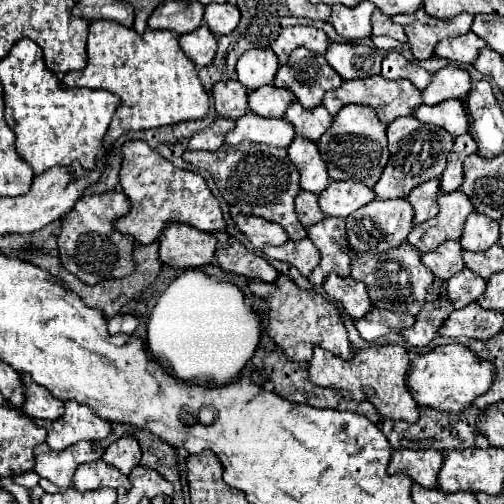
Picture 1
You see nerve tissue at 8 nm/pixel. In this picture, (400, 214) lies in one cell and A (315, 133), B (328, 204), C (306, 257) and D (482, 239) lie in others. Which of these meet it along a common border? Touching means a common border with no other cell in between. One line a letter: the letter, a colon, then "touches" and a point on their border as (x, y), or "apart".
A: apart
B: touches (360, 207)
C: apart
D: apart

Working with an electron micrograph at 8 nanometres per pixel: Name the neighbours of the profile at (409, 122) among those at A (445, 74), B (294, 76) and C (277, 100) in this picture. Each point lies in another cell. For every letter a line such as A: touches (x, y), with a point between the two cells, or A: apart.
A: apart
B: apart
C: apart

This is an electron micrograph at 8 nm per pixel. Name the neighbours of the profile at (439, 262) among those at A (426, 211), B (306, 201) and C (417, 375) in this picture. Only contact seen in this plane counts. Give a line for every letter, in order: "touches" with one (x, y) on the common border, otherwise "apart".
A: apart
B: apart
C: apart

